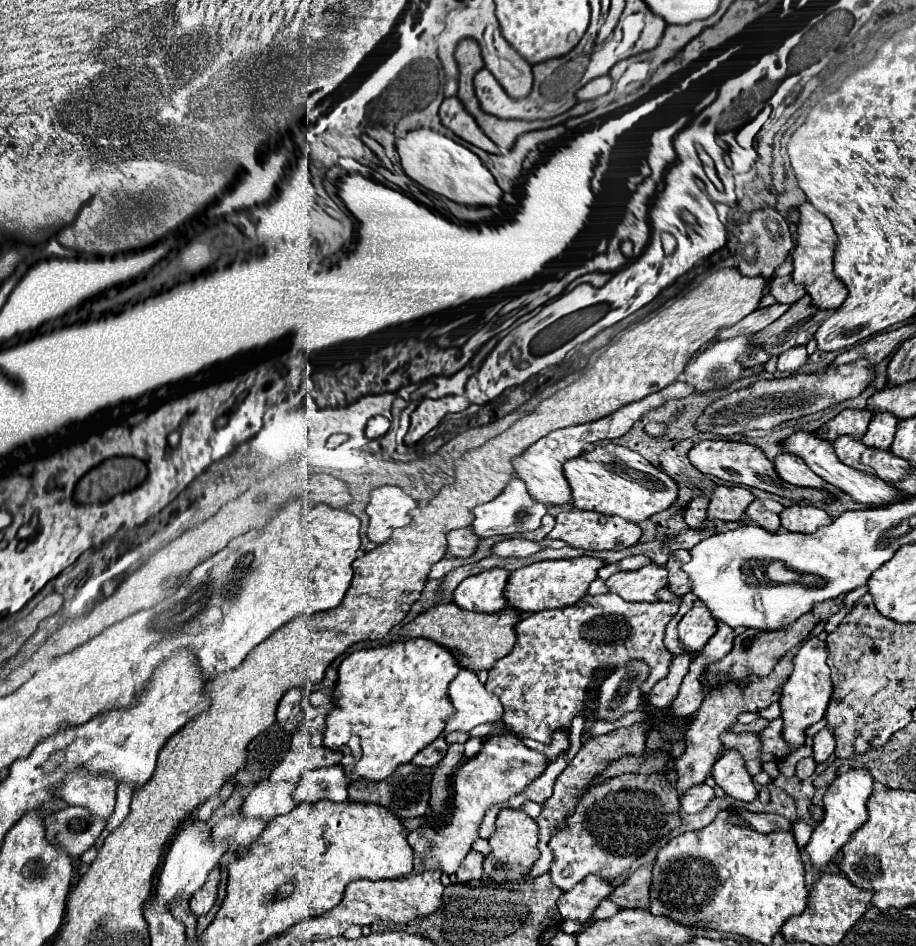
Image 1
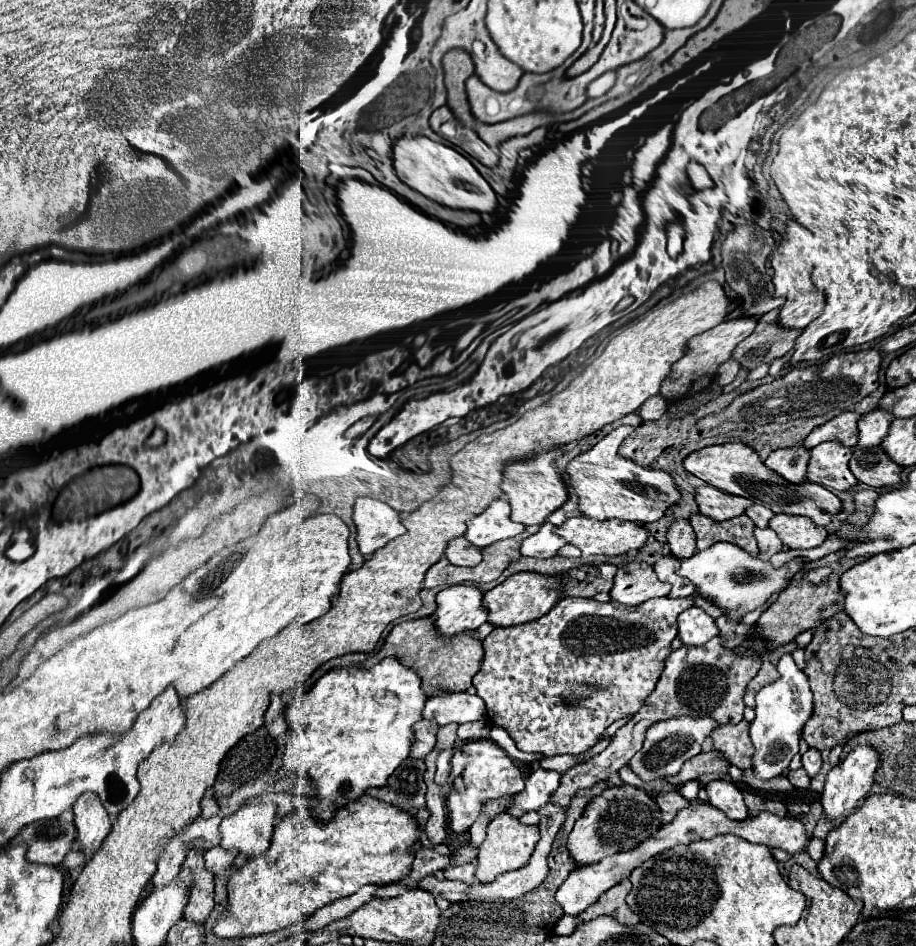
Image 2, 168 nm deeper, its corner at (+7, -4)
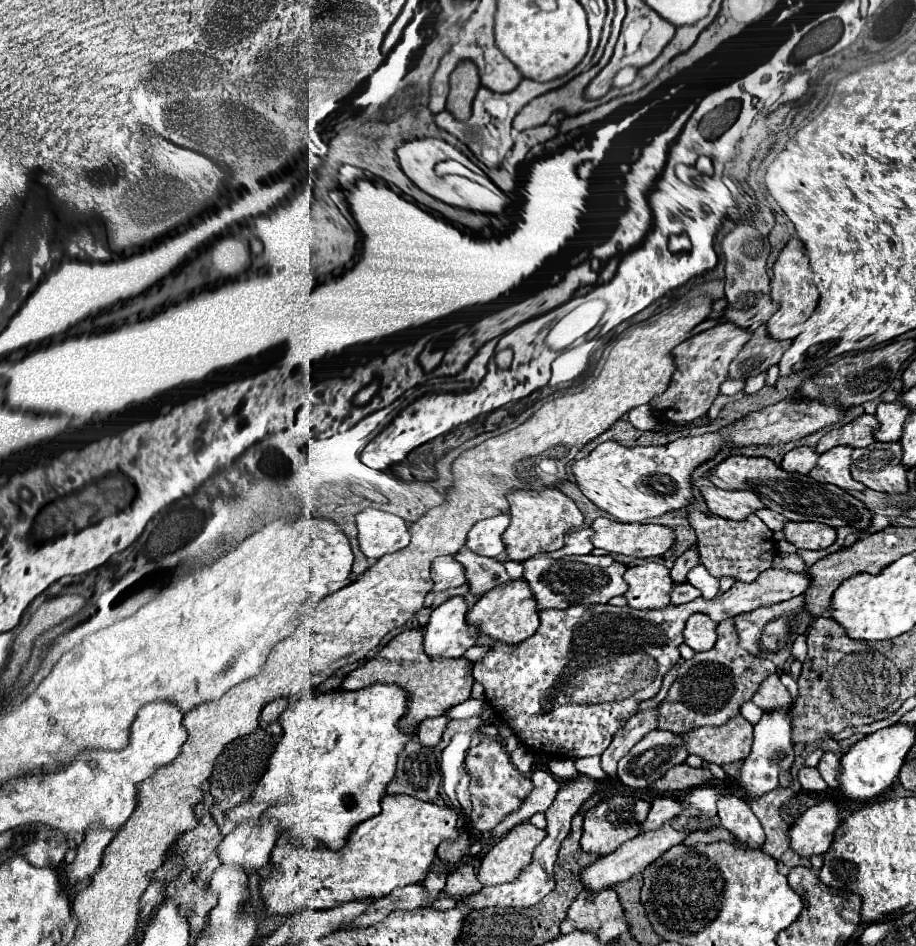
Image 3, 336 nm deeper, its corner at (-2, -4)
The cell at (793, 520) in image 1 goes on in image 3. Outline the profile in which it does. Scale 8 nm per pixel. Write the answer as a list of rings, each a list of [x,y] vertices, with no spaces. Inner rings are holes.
[[[786,522],[784,534],[796,548],[806,550],[824,550],[836,540],[836,530],[818,522]]]

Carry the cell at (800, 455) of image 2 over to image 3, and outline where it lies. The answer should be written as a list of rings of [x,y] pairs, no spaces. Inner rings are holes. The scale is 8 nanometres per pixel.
[[[800,446],[800,448],[790,450],[790,452],[782,458],[780,468],[786,470],[786,472],[808,474],[808,472],[816,466],[816,460],[818,460],[818,452],[816,452],[814,448],[810,448],[810,446]]]

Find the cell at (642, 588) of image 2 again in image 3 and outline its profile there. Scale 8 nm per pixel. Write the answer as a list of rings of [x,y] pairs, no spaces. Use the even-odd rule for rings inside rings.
[[[644,562],[626,570],[624,580],[628,582],[628,592],[624,594],[628,606],[636,610],[658,610],[670,604],[672,580],[670,570],[658,562]]]

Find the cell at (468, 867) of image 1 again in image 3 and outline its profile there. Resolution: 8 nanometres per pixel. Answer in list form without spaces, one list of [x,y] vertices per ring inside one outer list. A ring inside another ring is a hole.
[[[460,866],[448,876],[448,882],[444,886],[444,894],[448,896],[470,896],[478,890],[482,890],[482,884],[478,882],[476,870],[472,866]]]

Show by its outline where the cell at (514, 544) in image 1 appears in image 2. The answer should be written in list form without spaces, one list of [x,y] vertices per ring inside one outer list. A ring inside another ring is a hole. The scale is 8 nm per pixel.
[[[545,522],[537,534],[525,538],[521,542],[521,556],[531,558],[553,558],[557,556],[557,550],[565,544],[563,538],[553,534],[553,524]]]

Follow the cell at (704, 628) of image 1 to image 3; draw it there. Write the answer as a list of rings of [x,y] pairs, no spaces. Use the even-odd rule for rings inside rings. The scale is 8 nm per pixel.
[[[692,614],[684,628],[684,642],[694,652],[706,652],[716,644],[716,622],[706,614]]]

